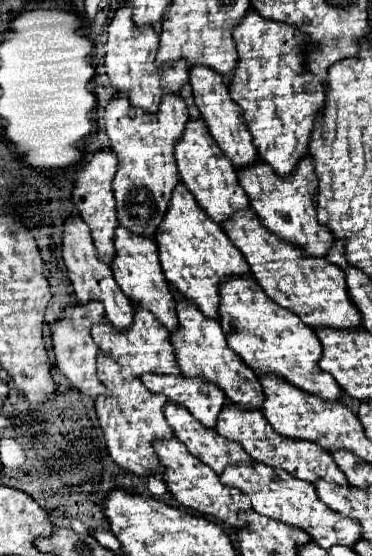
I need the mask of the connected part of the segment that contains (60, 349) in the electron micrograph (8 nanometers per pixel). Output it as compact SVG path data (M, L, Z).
M88 302L86 306L74 306L66 308L64 316L54 322L52 326L52 346L54 346L54 358L56 358L56 368L70 380L70 384L80 390L82 394L90 398L106 396L108 390L106 386L96 378L96 356L98 356L98 346L94 344L90 336L90 328L98 322L106 320L102 304L100 302Z

